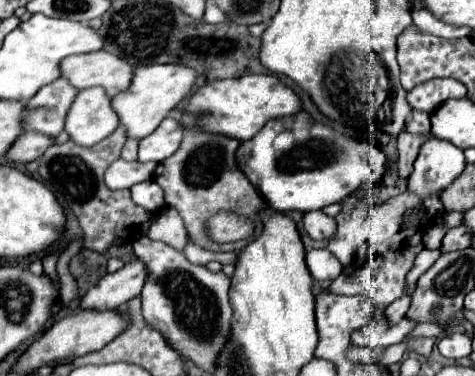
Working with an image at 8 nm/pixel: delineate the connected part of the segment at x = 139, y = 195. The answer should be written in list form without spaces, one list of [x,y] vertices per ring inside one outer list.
[[[146,180],[146,182],[140,182],[140,184],[134,184],[130,188],[132,192],[132,200],[140,206],[144,206],[146,210],[150,212],[158,212],[162,206],[164,206],[164,196],[162,196],[162,190],[160,186],[154,182],[154,180]]]

